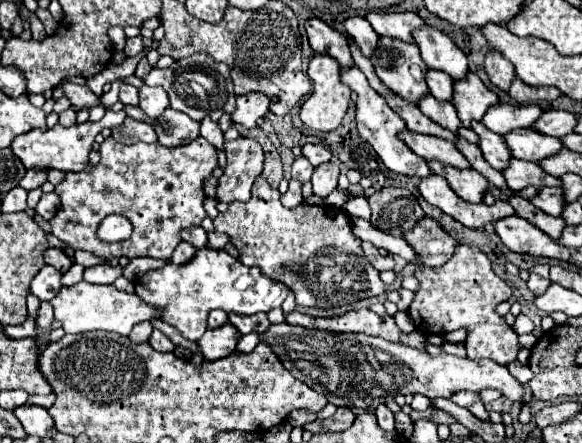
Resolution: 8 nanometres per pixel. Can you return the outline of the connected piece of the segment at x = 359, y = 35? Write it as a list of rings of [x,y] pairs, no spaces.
[[[349,17],[343,21],[345,31],[349,37],[355,39],[355,43],[361,47],[365,57],[371,57],[371,51],[375,49],[375,43],[379,43],[379,35],[373,31],[373,27],[363,17]]]

